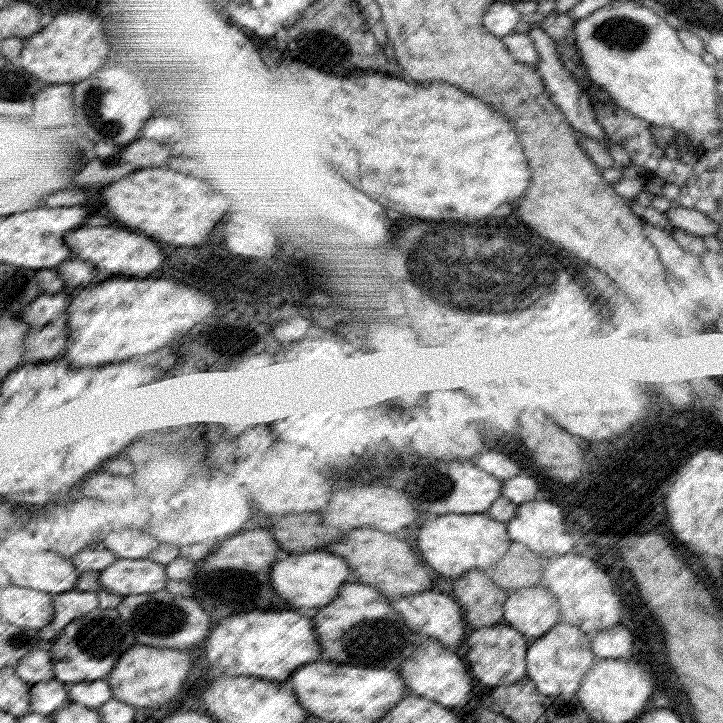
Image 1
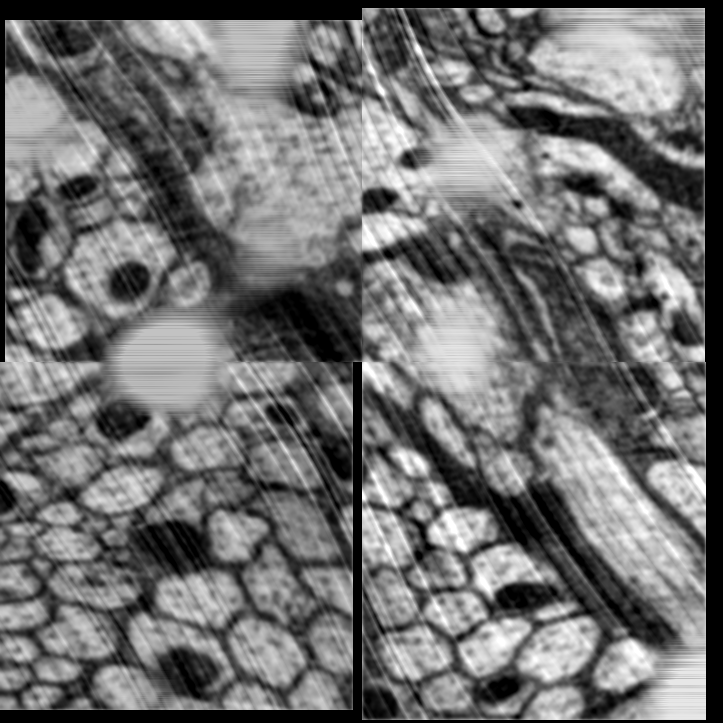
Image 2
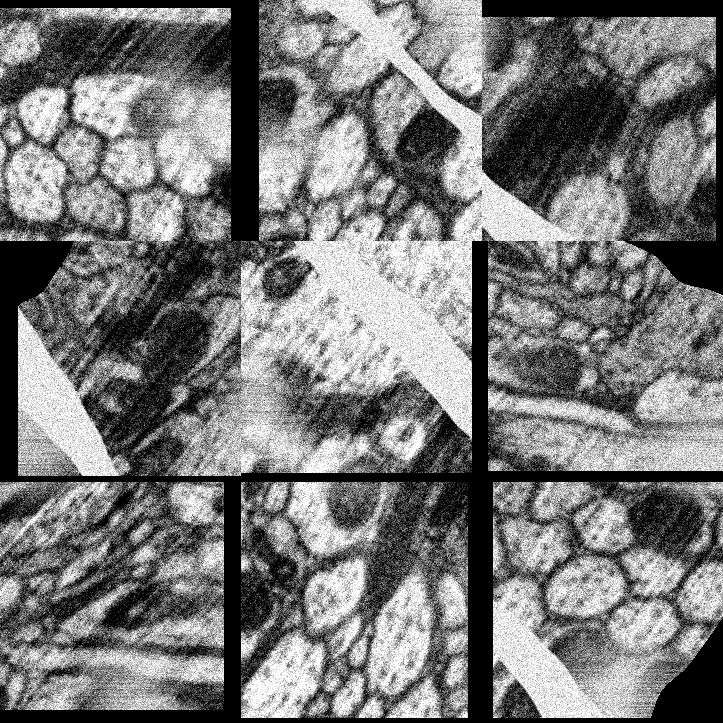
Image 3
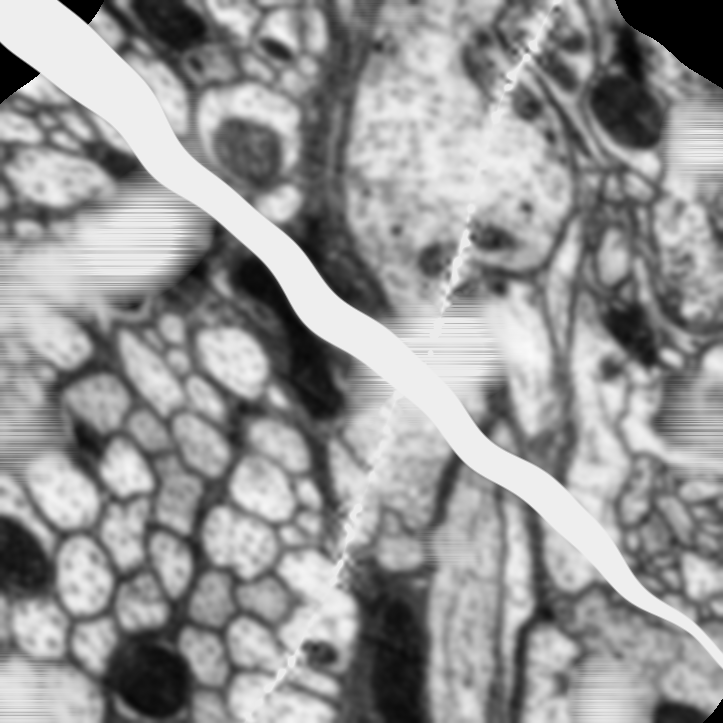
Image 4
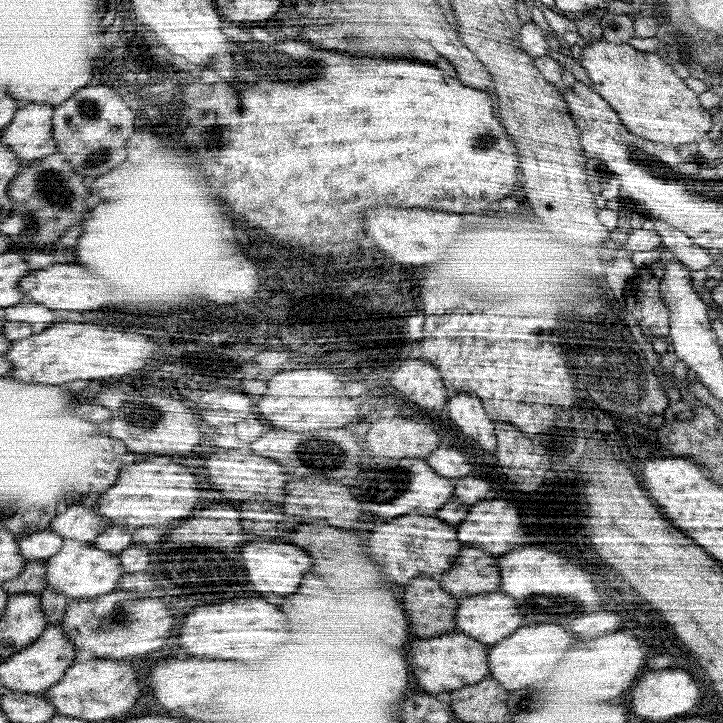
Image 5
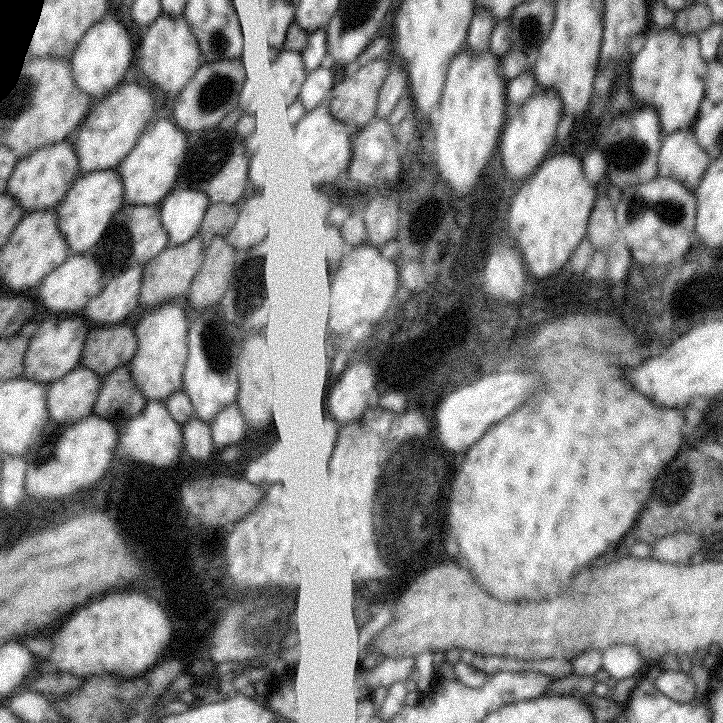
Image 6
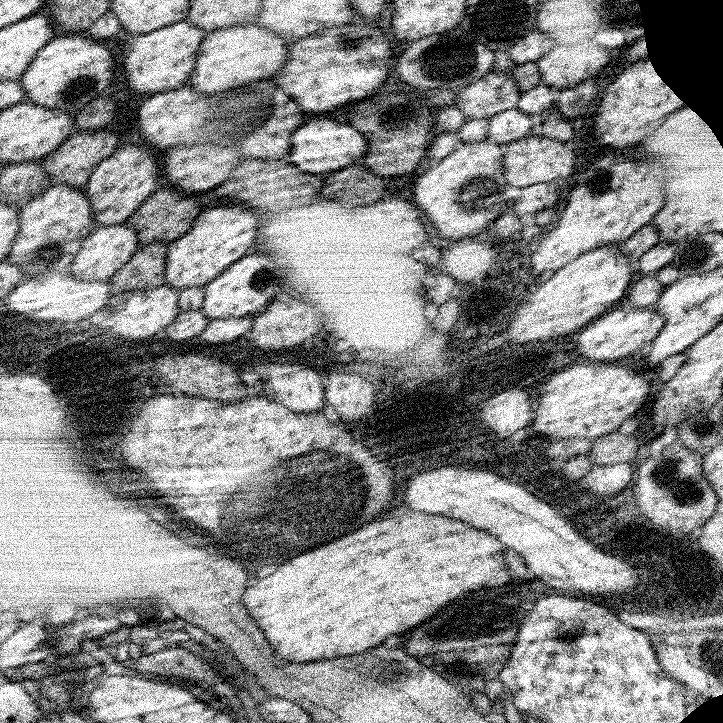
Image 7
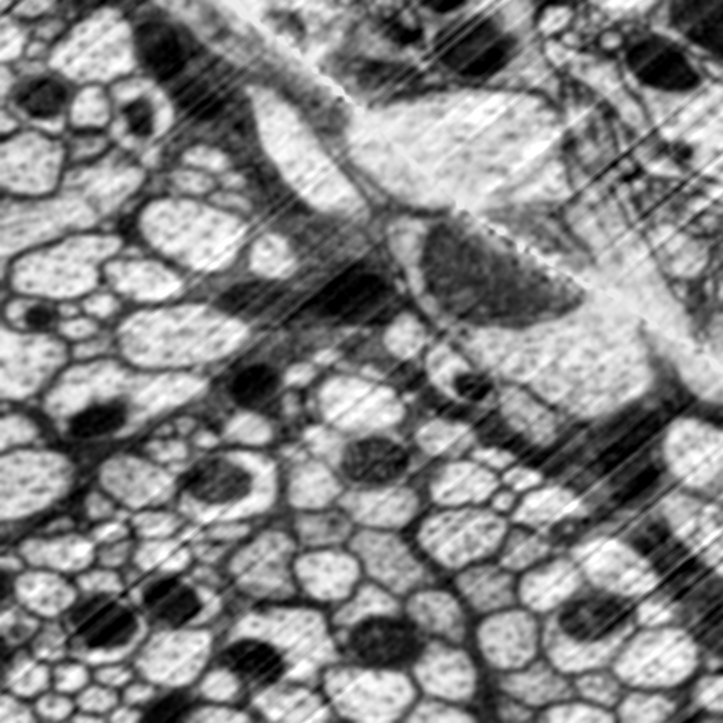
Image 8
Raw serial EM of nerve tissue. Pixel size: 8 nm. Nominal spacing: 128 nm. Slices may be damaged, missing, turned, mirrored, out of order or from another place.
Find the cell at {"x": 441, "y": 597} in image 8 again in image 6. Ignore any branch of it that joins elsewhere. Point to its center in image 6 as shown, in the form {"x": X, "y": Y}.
{"x": 119, "y": 297}

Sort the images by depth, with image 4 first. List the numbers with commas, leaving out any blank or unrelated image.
4, 3, 2, 5, 6, 1, 7, 8

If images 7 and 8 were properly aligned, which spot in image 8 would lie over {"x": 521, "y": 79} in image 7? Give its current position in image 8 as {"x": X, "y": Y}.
{"x": 105, "y": 558}

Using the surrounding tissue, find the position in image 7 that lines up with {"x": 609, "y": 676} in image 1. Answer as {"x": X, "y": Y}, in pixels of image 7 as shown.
{"x": 0, "y": 245}

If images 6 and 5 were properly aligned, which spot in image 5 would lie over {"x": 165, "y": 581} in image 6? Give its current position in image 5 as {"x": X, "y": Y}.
{"x": 616, "y": 470}

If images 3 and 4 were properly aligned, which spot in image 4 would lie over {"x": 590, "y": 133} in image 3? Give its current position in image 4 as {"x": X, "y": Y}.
{"x": 310, "y": 380}

